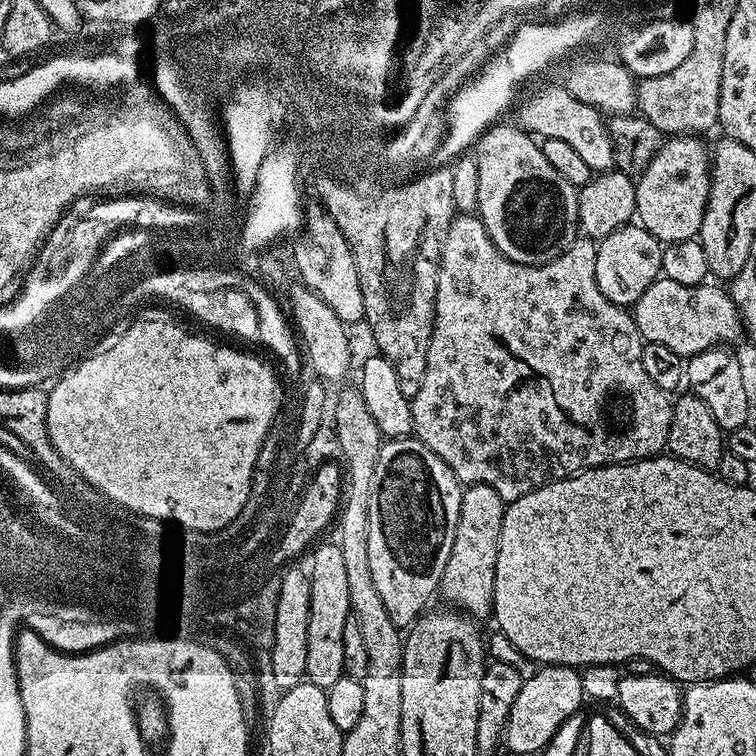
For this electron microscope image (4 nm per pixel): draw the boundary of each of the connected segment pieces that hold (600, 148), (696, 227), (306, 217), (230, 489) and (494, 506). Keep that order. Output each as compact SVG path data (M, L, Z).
M548 84L532 92L520 104L519 127L536 138L559 138L566 142L592 168L593 173L609 171L614 165L614 146L608 125L599 108L587 105L567 92L565 85Z
M685 134L682 136L672 136L671 138L665 139L663 144L658 149L657 153L654 154L653 160L649 162L645 170L636 180L636 214L635 219L638 221L640 227L645 228L650 234L654 234L654 238L658 238L661 244L667 246L670 244L677 244L683 240L694 240L699 237L700 227L702 226L702 218L706 214L706 202L710 198L710 186L712 185L712 162L710 159L710 148L709 145L704 145L703 139L697 138L692 134Z
M319 203L307 205L303 213L303 227L296 245L292 248L292 260L296 263L296 272L300 275L299 283L310 289L345 325L361 323L364 320L364 299L362 298L362 282L358 282L358 266L354 266L354 254L342 234L338 230L338 222L330 218Z
M144 318L140 320L140 324L138 328L134 328L132 332L129 332L128 336L121 337L119 339L120 344L116 345L116 348L108 352L107 355L99 356L99 359L81 361L81 363L75 367L68 368L68 370L52 384L57 383L53 388L50 388L48 392L48 436L52 439L52 444L55 446L57 454L68 462L86 482L91 484L93 488L96 488L106 499L110 500L113 505L118 506L118 504L121 504L121 506L125 508L125 510L123 510L125 513L135 514L137 517L148 517L159 522L173 520L173 522L176 523L173 525L179 526L184 530L188 529L190 531L206 532L209 534L224 530L229 524L235 522L235 519L239 516L239 512L242 511L243 507L247 504L256 470L256 460L260 458L260 452L265 448L265 440L273 431L272 419L276 416L276 372L270 365L263 364L258 357L251 356L248 352L239 352L236 348L223 348L222 345L215 344L212 340L203 340L200 336L191 336L190 333L183 332L178 325L171 324L168 320L147 320Z
M469 484L460 494L460 513L458 526L454 534L454 546L450 546L450 562L446 562L444 576L440 579L439 595L449 600L453 609L459 610L473 618L488 616L492 610L494 594L494 570L498 562L498 538L502 534L502 518L506 502L494 490L485 484Z

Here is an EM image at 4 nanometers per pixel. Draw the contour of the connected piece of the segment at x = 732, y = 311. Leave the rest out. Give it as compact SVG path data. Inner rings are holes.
M663 278L656 280L638 298L638 302L631 309L631 314L636 319L636 325L640 331L641 337L647 343L661 344L669 350L674 350L674 354L683 356L696 356L699 352L705 352L717 346L732 346L739 336L742 336L742 321L740 312L736 309L736 303L733 302L731 295L720 288L721 285L716 282L705 282L695 284L694 286L682 286L682 282L665 280Z

